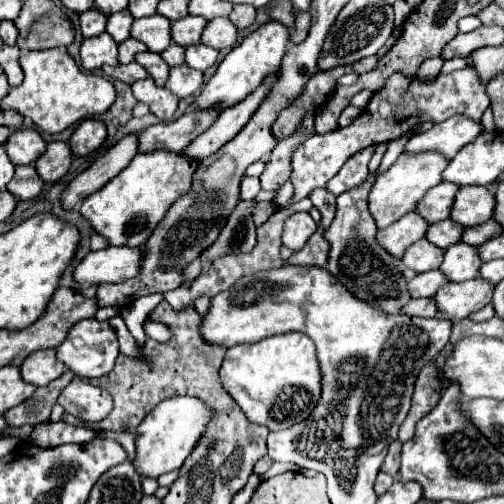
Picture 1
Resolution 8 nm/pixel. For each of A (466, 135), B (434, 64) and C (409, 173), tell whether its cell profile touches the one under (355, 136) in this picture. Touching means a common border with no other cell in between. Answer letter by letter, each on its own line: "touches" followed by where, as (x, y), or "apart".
A: touches (457, 114)
B: touches (425, 80)
C: apart

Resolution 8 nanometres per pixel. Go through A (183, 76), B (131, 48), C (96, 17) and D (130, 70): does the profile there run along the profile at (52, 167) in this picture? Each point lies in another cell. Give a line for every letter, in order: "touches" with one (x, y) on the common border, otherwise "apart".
A: apart
B: apart
C: apart
D: apart

